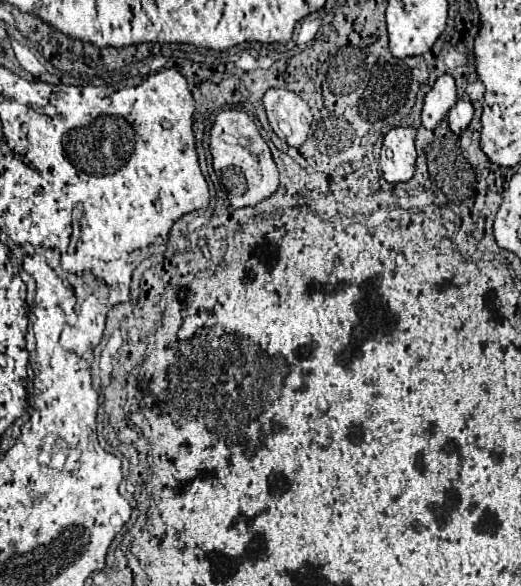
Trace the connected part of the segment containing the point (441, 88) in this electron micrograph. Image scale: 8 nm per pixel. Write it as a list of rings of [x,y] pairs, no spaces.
[[[441,75],[431,91],[425,95],[423,111],[421,111],[421,123],[427,129],[435,129],[435,125],[447,115],[447,111],[455,105],[457,91],[455,91],[455,79],[451,75]]]

